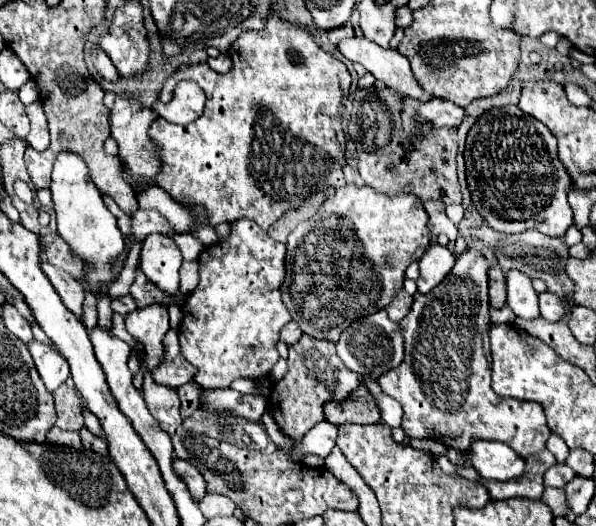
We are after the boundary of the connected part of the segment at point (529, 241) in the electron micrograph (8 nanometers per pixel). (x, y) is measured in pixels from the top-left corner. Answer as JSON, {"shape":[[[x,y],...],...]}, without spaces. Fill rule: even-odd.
{"shape":[[[484,225],[482,227],[472,227],[470,229],[470,237],[476,243],[482,243],[482,245],[494,249],[498,265],[502,267],[504,273],[510,271],[510,269],[518,269],[518,271],[526,273],[528,277],[532,277],[532,279],[534,277],[542,279],[546,283],[546,291],[548,293],[554,293],[562,303],[568,303],[564,319],[572,317],[572,311],[576,307],[576,301],[574,301],[574,281],[564,271],[566,261],[568,261],[568,245],[564,243],[564,239],[560,239],[560,237],[558,239],[546,237],[546,235],[542,235],[536,229],[524,231],[524,233],[518,233],[518,235],[510,235],[510,239],[508,239],[502,233],[494,231],[490,227],[484,227]]]}

